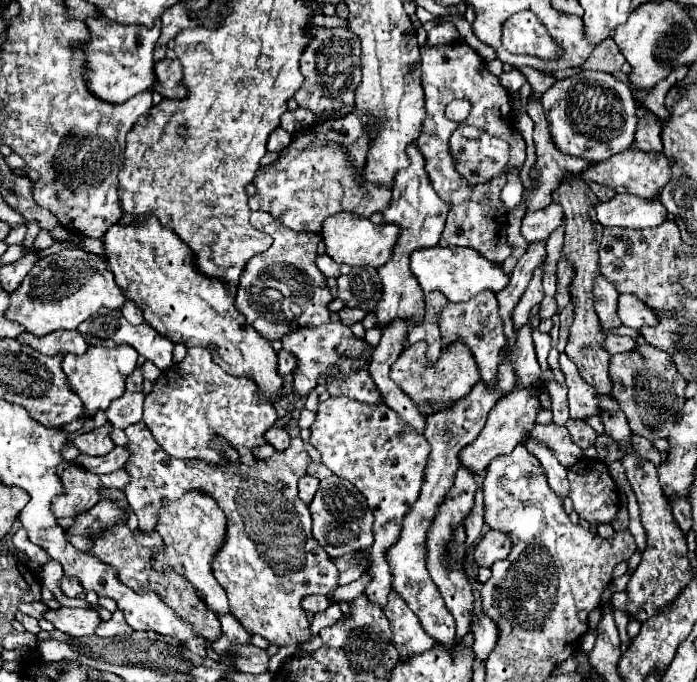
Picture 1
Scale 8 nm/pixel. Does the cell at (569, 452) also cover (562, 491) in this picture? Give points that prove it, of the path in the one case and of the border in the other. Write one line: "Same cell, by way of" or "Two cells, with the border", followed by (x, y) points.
Two cells, with the border (529, 437), (534, 442), (542, 443), (549, 447), (551, 453), (554, 453), (554, 456), (558, 459), (558, 462), (567, 469)

